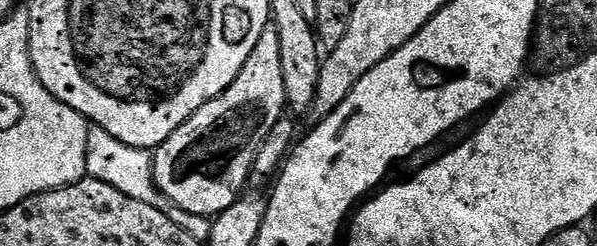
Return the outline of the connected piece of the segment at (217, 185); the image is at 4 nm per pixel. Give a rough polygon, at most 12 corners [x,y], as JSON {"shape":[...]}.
{"shape":[[280,36],[153,151],[163,199],[232,208],[287,106]]}

